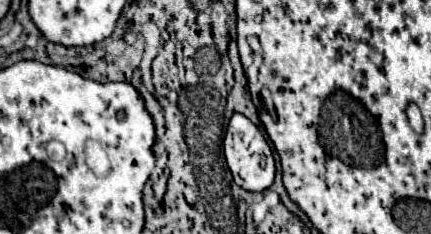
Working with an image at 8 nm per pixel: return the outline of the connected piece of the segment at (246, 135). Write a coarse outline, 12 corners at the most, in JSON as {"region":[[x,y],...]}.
{"region":[[235,114],[223,150],[237,186],[263,192],[275,178],[259,128]]}

